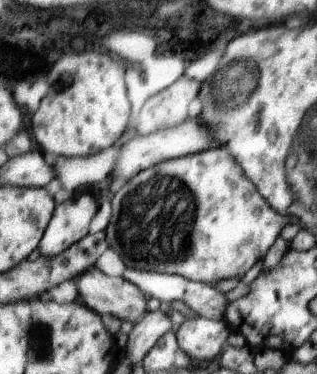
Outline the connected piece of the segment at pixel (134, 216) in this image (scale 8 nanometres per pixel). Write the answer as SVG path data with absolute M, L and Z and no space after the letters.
M226 147L211 148L199 154L163 162L127 182L112 199L112 217L106 233L110 248L127 266L147 272L179 274L189 280L217 284L221 280L242 277L268 256L281 230L291 222L289 215L275 212L253 180L245 174L241 163Z

